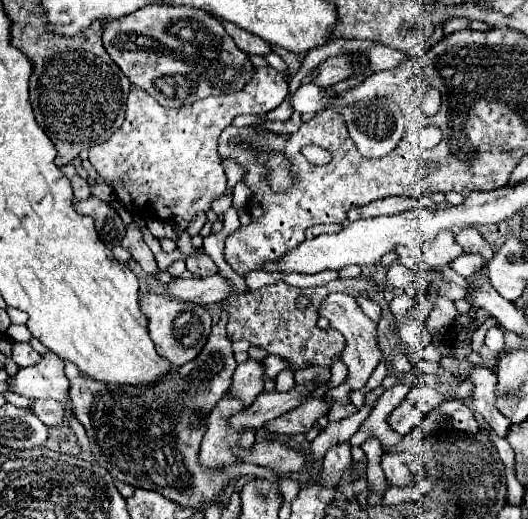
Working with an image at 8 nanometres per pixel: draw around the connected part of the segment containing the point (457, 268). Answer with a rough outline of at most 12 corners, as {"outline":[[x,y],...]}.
{"outline":[[463,253],[449,263],[455,273],[469,279],[479,265],[481,257]]}

